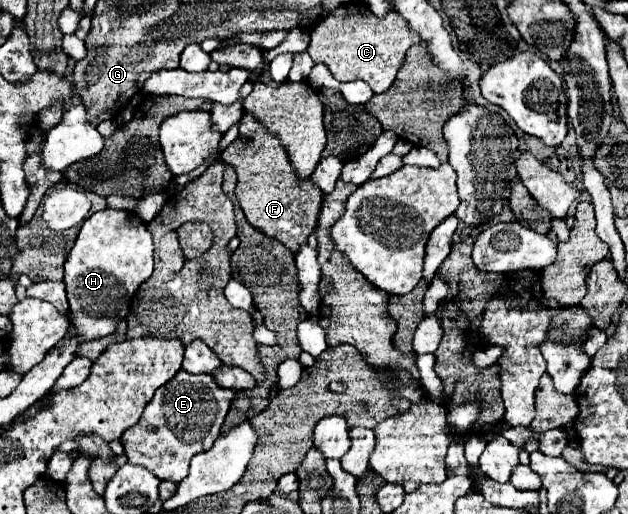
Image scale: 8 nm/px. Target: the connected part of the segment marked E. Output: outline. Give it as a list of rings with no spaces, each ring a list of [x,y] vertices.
[[[179,370],[173,380],[155,392],[153,400],[145,406],[141,420],[123,432],[121,444],[129,464],[143,466],[159,480],[179,484],[187,476],[189,460],[195,454],[209,450],[219,438],[221,424],[235,396],[237,390],[219,386],[209,374],[187,374],[185,370]]]

